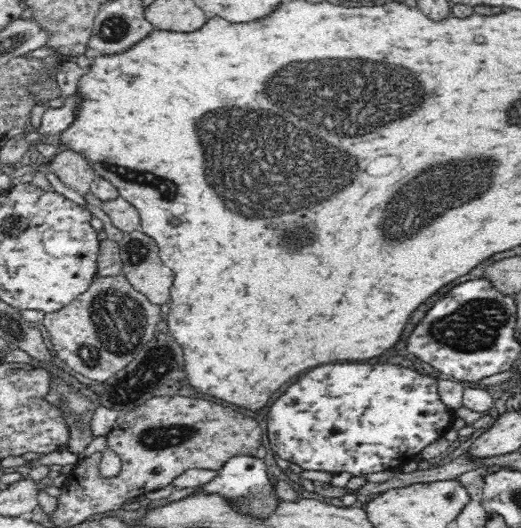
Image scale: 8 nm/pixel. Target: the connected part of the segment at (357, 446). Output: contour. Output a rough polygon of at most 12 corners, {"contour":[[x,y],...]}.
{"contour":[[331,363],[267,413],[307,471],[409,466],[453,430],[438,377]]}

